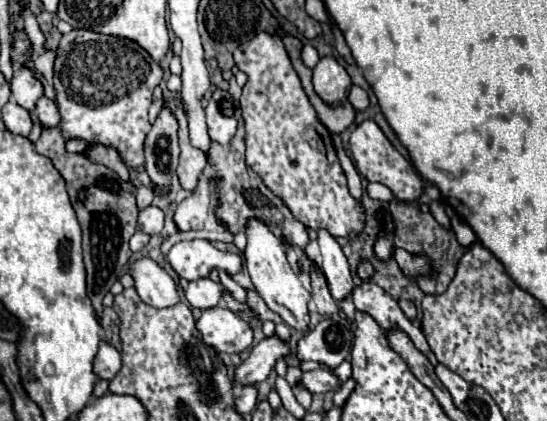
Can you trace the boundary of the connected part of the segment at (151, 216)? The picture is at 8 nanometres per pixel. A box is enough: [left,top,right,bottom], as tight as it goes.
[138,207,164,235]

